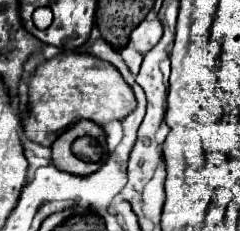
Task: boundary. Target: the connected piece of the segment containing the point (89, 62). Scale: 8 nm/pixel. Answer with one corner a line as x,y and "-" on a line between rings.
79,50
61,52
59,56
37,66
27,86
29,116
25,118
27,122
23,122
23,130
29,140
43,146
51,146
51,142
73,122
91,120
99,126
105,126
111,120
123,120
137,106
135,94
131,86
123,82
119,70
115,70
109,62

